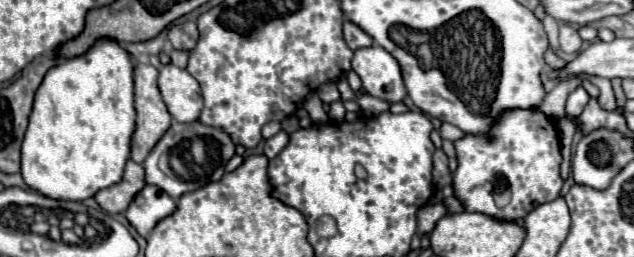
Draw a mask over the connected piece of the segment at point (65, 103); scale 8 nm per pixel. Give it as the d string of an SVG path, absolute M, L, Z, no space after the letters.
M99 39L85 55L81 57L71 57L65 59L63 63L51 67L43 79L43 83L39 85L37 93L35 93L35 103L33 103L33 113L29 117L29 127L25 133L25 141L23 141L23 149L21 149L21 175L23 181L27 183L27 187L31 187L33 191L49 197L49 199L61 199L61 201L85 201L89 197L95 197L97 191L111 187L115 183L119 183L123 179L123 167L125 161L129 159L129 143L131 143L131 133L135 129L135 107L133 107L133 65L131 65L131 55L115 41L111 39Z

